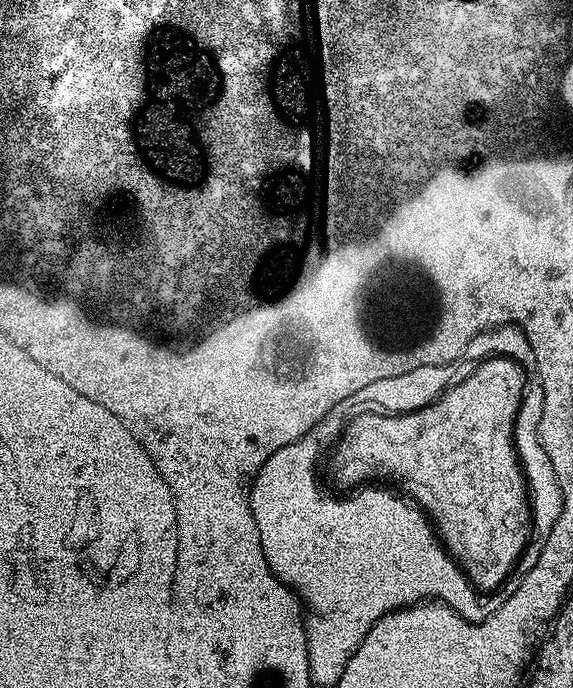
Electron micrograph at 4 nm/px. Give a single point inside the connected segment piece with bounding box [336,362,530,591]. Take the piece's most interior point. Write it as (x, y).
(486, 502)

